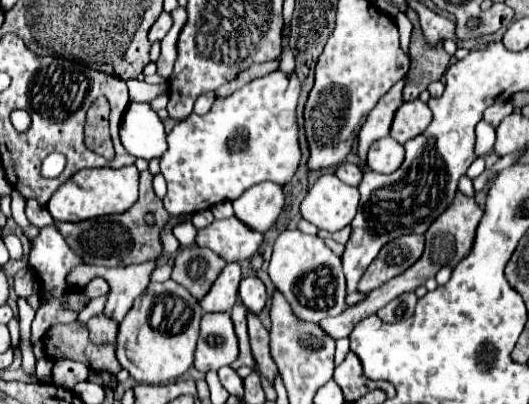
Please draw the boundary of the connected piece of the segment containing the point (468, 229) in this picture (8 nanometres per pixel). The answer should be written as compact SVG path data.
M455 193L455 199L451 201L451 205L431 223L431 227L427 229L427 233L425 233L425 253L421 255L421 259L415 263L415 265L411 265L405 273L401 273L401 275L397 275L397 277L393 277L391 281L387 281L385 285L381 285L379 289L373 289L369 295L367 295L367 299L365 301L361 301L361 303L357 303L357 305L353 305L353 307L349 307L347 311L343 311L341 315L337 315L337 317L329 317L329 321L321 321L319 325L325 329L325 333L329 333L333 339L341 339L341 337L349 337L349 333L353 331L353 327L361 321L361 319L365 319L365 317L369 317L369 315L375 315L385 303L389 303L391 299L395 299L395 297L399 297L401 293L405 293L405 291L415 291L419 285L423 285L429 277L435 277L435 273L441 269L441 267L455 267L463 257L467 257L469 255L469 249L471 249L471 245L473 245L473 237L475 237L475 229L477 229L477 225L479 225L479 221L481 221L481 209L477 207L477 203L471 199L471 197L465 197L463 193Z

